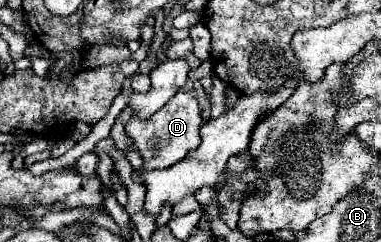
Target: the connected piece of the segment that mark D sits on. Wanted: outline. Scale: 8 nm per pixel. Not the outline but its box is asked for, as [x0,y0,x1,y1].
[125,93,203,169]

